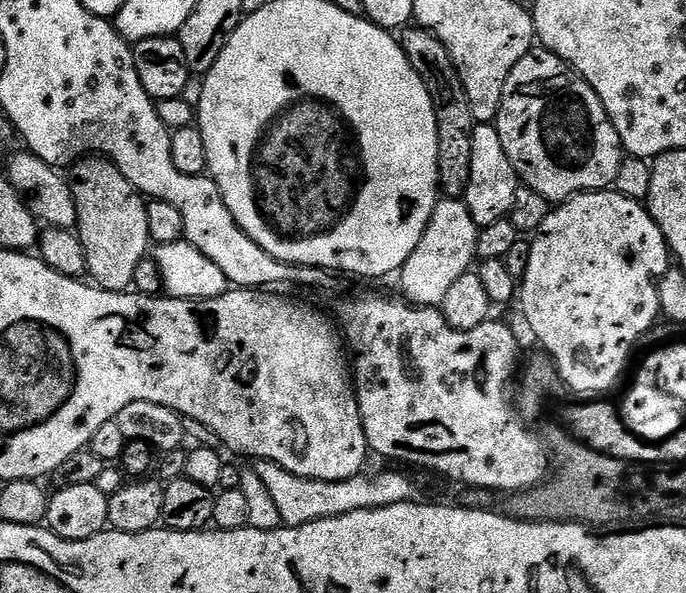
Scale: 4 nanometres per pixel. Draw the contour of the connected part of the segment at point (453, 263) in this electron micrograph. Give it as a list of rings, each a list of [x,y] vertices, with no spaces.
[[[460,198],[437,199],[436,209],[410,258],[402,269],[404,284],[408,290],[419,290],[423,284],[434,284],[432,268],[452,268],[448,270],[466,270],[477,259],[476,243],[480,237],[470,210]]]

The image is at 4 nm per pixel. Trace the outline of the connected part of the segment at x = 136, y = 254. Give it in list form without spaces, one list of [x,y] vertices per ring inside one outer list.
[[[92,154],[71,165],[71,172],[70,183],[76,203],[75,231],[79,232],[80,241],[86,250],[88,276],[94,281],[95,287],[104,288],[108,292],[129,291],[135,282],[135,270],[149,255],[152,244],[150,226],[146,222],[148,205],[145,197],[140,195],[140,191],[128,181],[122,170],[118,170],[118,166],[111,159]]]

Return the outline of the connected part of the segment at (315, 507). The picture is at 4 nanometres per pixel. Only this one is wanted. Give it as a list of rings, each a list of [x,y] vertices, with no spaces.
[[[259,460],[254,469],[276,502],[283,523],[289,527],[309,524],[326,517],[341,516],[354,510],[411,503],[417,497],[413,482],[400,472],[382,472],[374,476],[368,476],[369,473],[363,472],[348,480],[326,482],[298,478],[297,475],[282,470],[272,461]]]

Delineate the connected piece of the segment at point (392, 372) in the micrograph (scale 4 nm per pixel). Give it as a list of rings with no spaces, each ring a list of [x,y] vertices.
[[[360,292],[357,296],[348,296],[340,305],[336,308],[335,319],[340,319],[339,327],[342,329],[343,339],[346,341],[347,347],[350,349],[351,355],[354,357],[354,387],[356,389],[356,401],[360,407],[360,417],[362,418],[362,426],[364,427],[364,433],[368,439],[369,449],[373,453],[376,452],[380,456],[385,456],[388,460],[401,460],[404,464],[417,464],[420,468],[429,468],[432,472],[437,472],[440,476],[449,476],[452,480],[461,480],[464,484],[469,484],[472,488],[489,488],[492,492],[508,492],[507,494],[515,494],[523,492],[525,489],[535,488],[537,484],[541,483],[549,475],[548,472],[548,460],[550,464],[550,456],[546,451],[545,445],[542,443],[541,437],[537,435],[531,427],[528,427],[518,417],[514,407],[514,387],[512,388],[512,379],[516,376],[516,359],[520,356],[520,344],[516,341],[516,336],[507,328],[504,324],[499,324],[496,318],[489,318],[482,326],[474,326],[474,330],[466,330],[465,332],[458,331],[457,328],[452,328],[446,322],[443,311],[439,307],[421,307],[419,304],[409,303],[407,299],[402,298],[399,300],[396,296],[383,296],[380,292]]]

